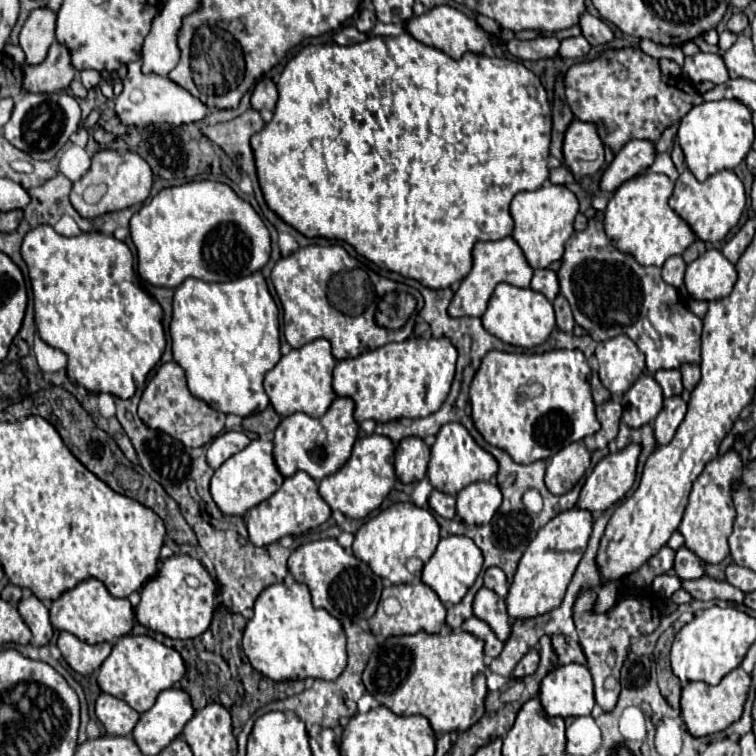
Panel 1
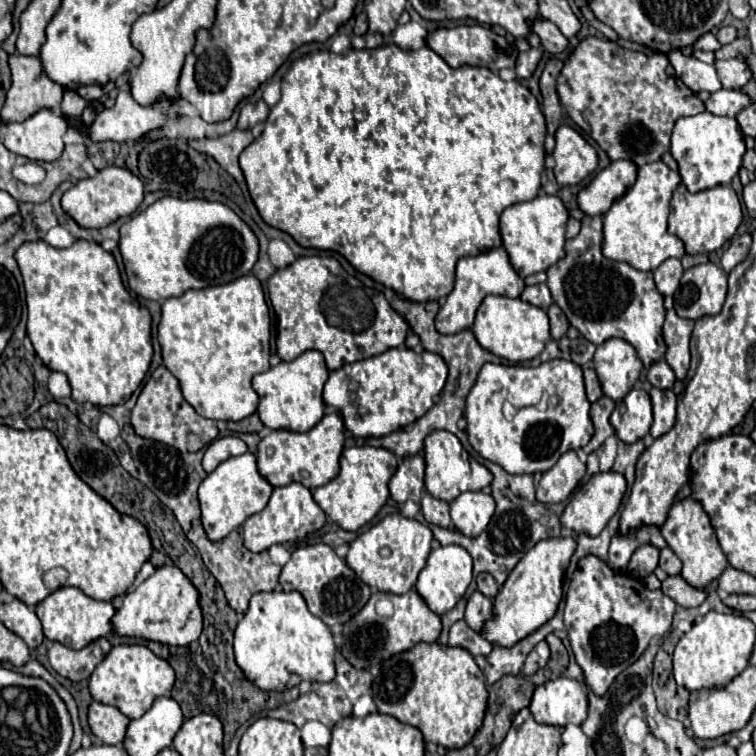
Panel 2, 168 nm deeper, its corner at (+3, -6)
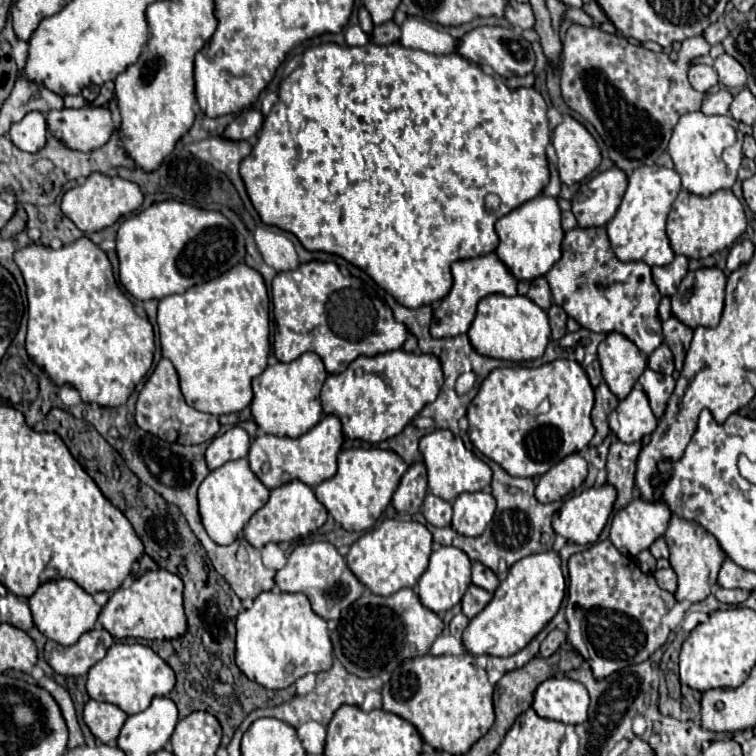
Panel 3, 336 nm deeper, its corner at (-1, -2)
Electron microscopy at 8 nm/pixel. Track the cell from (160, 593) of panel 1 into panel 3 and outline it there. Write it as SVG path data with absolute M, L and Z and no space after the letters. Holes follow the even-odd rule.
M148 570L128 586L114 590L108 604L102 608L98 622L114 638L144 638L144 640L172 640L186 632L186 616L182 606L182 584L176 574L168 570Z

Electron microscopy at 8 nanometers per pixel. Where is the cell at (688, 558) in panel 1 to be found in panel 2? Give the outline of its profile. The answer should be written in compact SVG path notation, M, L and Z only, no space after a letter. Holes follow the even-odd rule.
M662 548L660 550L660 568L664 568L664 572L668 576L678 576L682 572L682 562L670 548Z

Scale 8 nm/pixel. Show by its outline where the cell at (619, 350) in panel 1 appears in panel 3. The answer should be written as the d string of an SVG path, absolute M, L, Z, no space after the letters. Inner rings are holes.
M610 332L598 346L598 360L608 388L622 400L628 396L640 374L648 366L646 354L618 332Z

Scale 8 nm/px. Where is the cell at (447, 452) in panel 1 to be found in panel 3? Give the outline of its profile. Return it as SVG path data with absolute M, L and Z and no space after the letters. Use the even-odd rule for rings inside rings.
M434 430L420 440L420 454L428 470L428 488L434 496L452 502L462 492L478 492L492 480L492 470L476 454L466 450L464 442L450 430Z

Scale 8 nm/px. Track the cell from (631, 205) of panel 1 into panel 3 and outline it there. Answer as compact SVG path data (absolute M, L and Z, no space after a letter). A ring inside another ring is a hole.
M640 166L628 176L628 188L616 216L606 224L612 250L618 260L640 260L648 266L666 266L674 260L674 252L666 238L666 218L680 192L680 176L664 166Z

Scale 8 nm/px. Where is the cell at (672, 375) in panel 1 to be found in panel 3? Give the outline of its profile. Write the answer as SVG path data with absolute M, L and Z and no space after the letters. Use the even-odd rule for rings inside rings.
M664 342L648 356L648 368L656 370L656 372L664 372L664 374L672 374L674 372L672 352Z

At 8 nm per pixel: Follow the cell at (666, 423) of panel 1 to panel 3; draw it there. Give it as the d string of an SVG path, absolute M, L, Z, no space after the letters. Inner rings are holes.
M646 368L644 374L638 378L638 382L642 384L642 388L650 400L654 416L660 418L664 414L664 408L666 408L666 402L668 402L672 390L674 390L674 378Z

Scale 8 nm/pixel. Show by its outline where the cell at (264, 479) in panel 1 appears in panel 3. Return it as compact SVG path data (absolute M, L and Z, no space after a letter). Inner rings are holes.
M246 458L232 460L224 466L212 470L198 488L200 518L202 518L202 524L208 532L208 536L220 546L232 544L240 536L244 526L248 524L250 516L266 504L268 496L270 496L270 490L256 478L256 474L250 470Z

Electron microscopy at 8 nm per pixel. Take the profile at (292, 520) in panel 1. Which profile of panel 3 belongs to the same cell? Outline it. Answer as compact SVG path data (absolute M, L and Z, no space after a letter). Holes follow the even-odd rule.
M292 480L280 488L274 488L270 492L268 502L250 518L250 522L244 528L244 538L254 546L254 548L264 548L268 542L290 542L300 536L306 536L320 528L328 518L328 512L324 504L320 504L312 492L310 486L306 486L300 480Z

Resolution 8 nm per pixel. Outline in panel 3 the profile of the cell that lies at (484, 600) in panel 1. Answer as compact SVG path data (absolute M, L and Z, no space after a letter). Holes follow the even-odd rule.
M472 584L472 586L468 586L466 594L462 596L462 612L468 618L474 618L490 600L492 600L490 592L484 592L484 588L478 588Z

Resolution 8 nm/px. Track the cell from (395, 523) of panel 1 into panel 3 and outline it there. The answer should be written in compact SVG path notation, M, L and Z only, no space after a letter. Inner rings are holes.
M384 520L376 528L362 534L352 546L346 556L348 568L354 576L374 594L390 596L400 588L414 588L420 576L426 572L428 558L432 552L432 534L426 526L408 520Z

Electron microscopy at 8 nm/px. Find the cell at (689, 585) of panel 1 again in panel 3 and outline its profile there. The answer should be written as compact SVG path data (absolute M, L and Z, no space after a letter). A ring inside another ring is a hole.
M664 568L664 570L656 570L654 572L656 582L660 584L660 588L668 590L668 592L676 592L676 574L672 568Z

